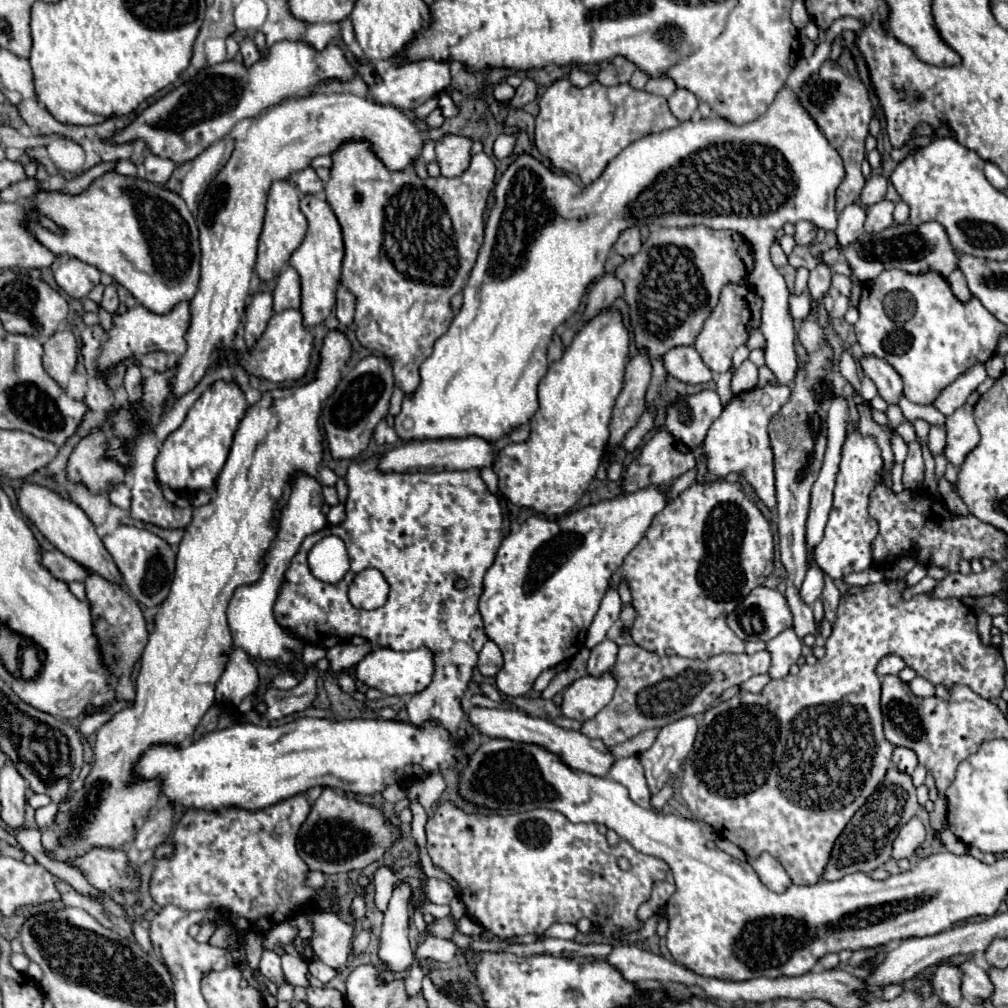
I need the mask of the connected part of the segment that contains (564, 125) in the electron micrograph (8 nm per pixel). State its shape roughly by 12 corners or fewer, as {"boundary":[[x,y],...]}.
{"boundary":[[554,82],[534,142],[584,186],[680,122],[630,84]]}

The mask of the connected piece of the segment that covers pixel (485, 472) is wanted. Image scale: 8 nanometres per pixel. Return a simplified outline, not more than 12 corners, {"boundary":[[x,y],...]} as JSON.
{"boundary":[[483,468],[481,477],[491,493],[498,493],[498,477],[492,468]]}

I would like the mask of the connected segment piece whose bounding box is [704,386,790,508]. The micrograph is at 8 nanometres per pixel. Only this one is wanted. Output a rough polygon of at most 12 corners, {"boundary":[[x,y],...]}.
{"boundary":[[788,386],[730,400],[704,440],[708,470],[742,474],[776,508],[772,416]]}

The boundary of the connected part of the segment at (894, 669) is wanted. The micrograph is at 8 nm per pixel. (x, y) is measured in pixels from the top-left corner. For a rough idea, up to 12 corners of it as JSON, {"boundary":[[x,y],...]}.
{"boundary":[[900,656],[880,660],[876,672],[880,676],[898,674],[904,668]]}

